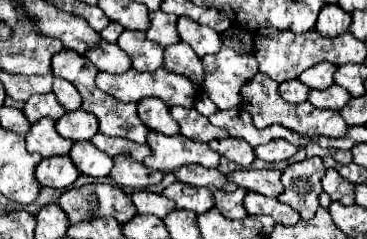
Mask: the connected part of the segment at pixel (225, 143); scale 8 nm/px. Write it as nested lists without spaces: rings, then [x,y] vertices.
[[[225,138],[225,140],[211,140],[211,150],[219,152],[221,156],[225,156],[227,160],[233,160],[237,162],[241,168],[247,168],[253,160],[255,160],[255,154],[253,154],[253,148],[245,142],[245,140],[239,140],[239,138]]]

